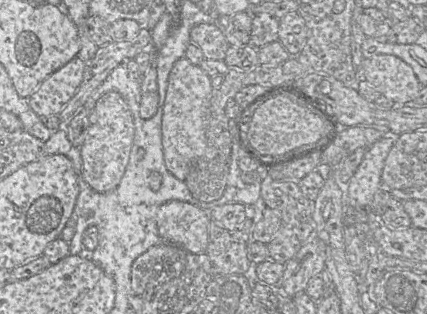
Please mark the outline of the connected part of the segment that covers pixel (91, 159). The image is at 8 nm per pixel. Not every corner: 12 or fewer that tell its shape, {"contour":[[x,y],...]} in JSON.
{"contour":[[117,91],[95,103],[80,146],[81,181],[120,183],[133,114]]}

